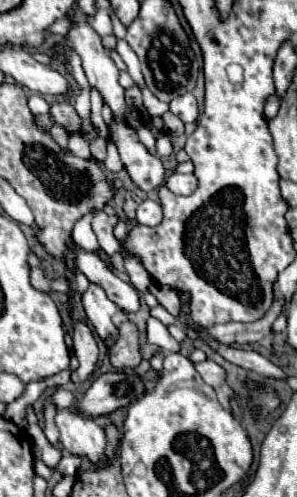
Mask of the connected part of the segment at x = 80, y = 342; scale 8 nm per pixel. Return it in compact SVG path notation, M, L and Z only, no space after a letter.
M82 322L76 324L72 340L74 340L74 352L78 356L80 366L72 372L70 378L72 378L72 382L84 382L92 374L92 370L98 362L98 346L92 336L92 330Z

